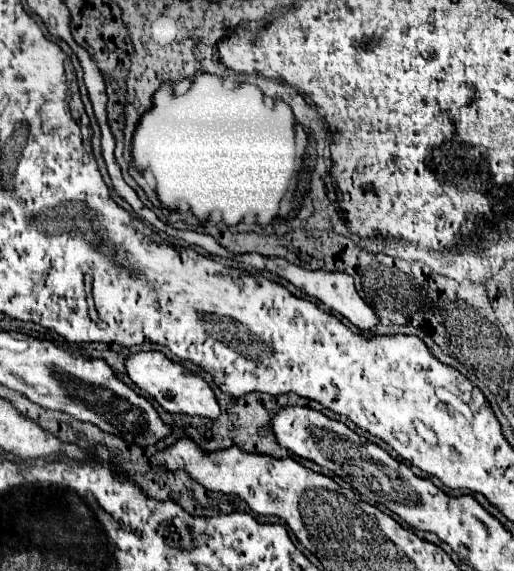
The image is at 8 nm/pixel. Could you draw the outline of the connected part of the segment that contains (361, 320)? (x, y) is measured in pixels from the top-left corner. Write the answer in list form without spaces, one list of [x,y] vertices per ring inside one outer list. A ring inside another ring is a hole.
[[[277,258],[277,274],[283,276],[285,280],[289,280],[295,288],[299,288],[301,292],[305,292],[307,296],[317,298],[319,302],[323,302],[327,308],[339,312],[343,318],[347,318],[351,324],[355,324],[361,330],[371,330],[379,320],[373,312],[373,308],[369,304],[365,304],[355,286],[353,286],[353,278],[345,272],[325,272],[325,270],[305,270],[301,266],[295,266],[283,258]]]

